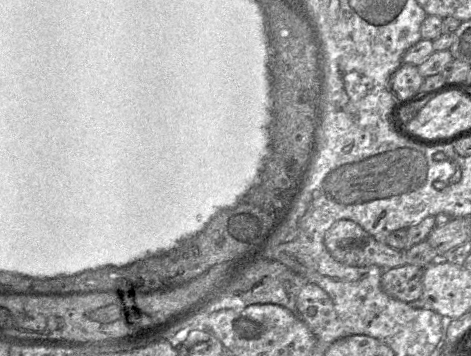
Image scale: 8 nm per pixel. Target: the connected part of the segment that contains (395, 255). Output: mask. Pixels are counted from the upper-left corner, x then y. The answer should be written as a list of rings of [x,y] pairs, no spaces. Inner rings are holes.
[[[341,219],[326,232],[324,244],[340,263],[354,267],[377,265],[391,269],[405,263],[405,250],[396,250],[376,240],[354,221]]]

